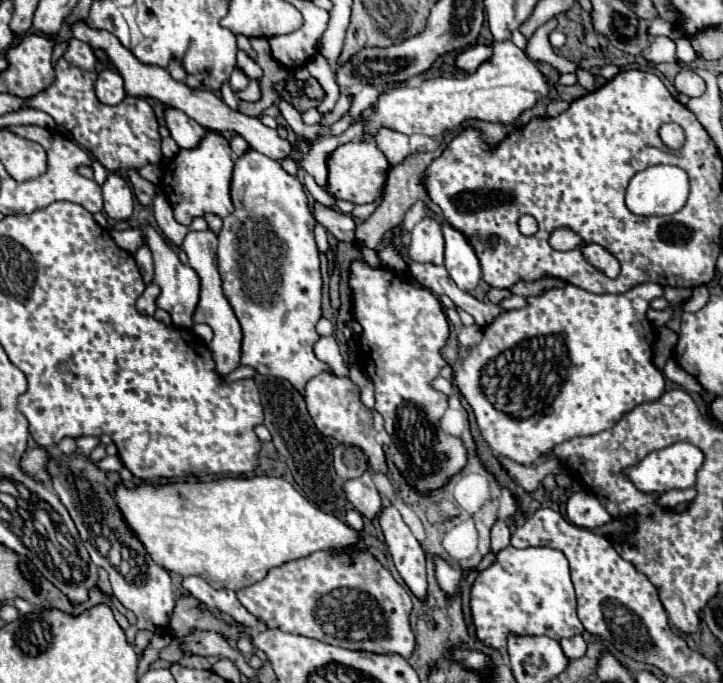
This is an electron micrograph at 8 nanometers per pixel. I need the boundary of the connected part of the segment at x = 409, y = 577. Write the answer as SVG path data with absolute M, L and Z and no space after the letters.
M395 506L383 508L379 514L379 526L403 582L419 600L427 600L425 552L417 538L411 534L409 526L403 522L399 510Z

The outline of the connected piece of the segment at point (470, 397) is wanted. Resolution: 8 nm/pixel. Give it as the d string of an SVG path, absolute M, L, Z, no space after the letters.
M651 282L639 284L625 294L591 294L587 290L567 284L565 288L553 288L553 290L543 292L541 296L527 298L529 300L527 308L511 310L511 312L495 318L495 322L491 322L491 326L487 326L483 330L481 344L477 344L475 348L469 350L469 356L463 360L461 368L455 372L457 386L459 386L461 394L465 396L465 400L469 402L469 406L473 408L477 426L481 430L481 436L489 444L489 448L501 456L507 456L507 458L519 462L519 464L533 464L537 458L553 452L553 446L557 446L573 436L587 436L587 434L597 434L597 432L609 430L635 406L639 406L643 402L655 402L665 390L665 378L653 364L651 346L655 340L655 332L653 332L651 322L647 322L645 312L649 310L649 302L657 296L663 296L663 288L659 284L651 284Z

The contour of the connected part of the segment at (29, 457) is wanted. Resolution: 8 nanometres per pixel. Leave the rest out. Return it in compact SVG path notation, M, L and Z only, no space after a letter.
M29 448L21 466L37 480L47 480L47 470L43 470L43 458L47 458L47 452L41 448Z

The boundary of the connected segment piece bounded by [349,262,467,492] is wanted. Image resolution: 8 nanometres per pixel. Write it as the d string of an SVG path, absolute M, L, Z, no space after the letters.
M365 262L351 264L349 286L355 298L355 318L363 326L363 336L359 340L363 350L361 360L365 372L375 384L375 410L385 418L385 430L393 438L389 446L389 456L393 464L401 470L401 474L407 478L407 482L415 482L415 486L419 486L419 490L423 492L437 490L443 486L443 482L447 482L467 464L467 452L463 448L463 442L455 436L439 432L439 418L447 408L447 396L429 386L429 382L437 378L439 370L447 364L439 354L449 338L449 320L443 312L443 306L429 290L405 282L391 270L373 270Z

